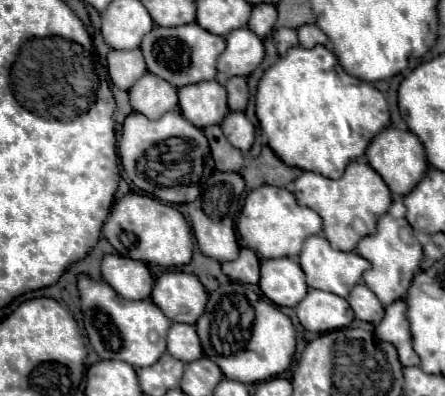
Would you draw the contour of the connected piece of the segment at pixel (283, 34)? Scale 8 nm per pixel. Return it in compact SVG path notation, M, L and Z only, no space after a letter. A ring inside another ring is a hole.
M287 27L277 29L273 39L275 39L275 43L277 43L277 51L279 51L279 55L285 55L287 49L299 45L299 41L297 41L297 31L295 31L295 29L287 29Z

